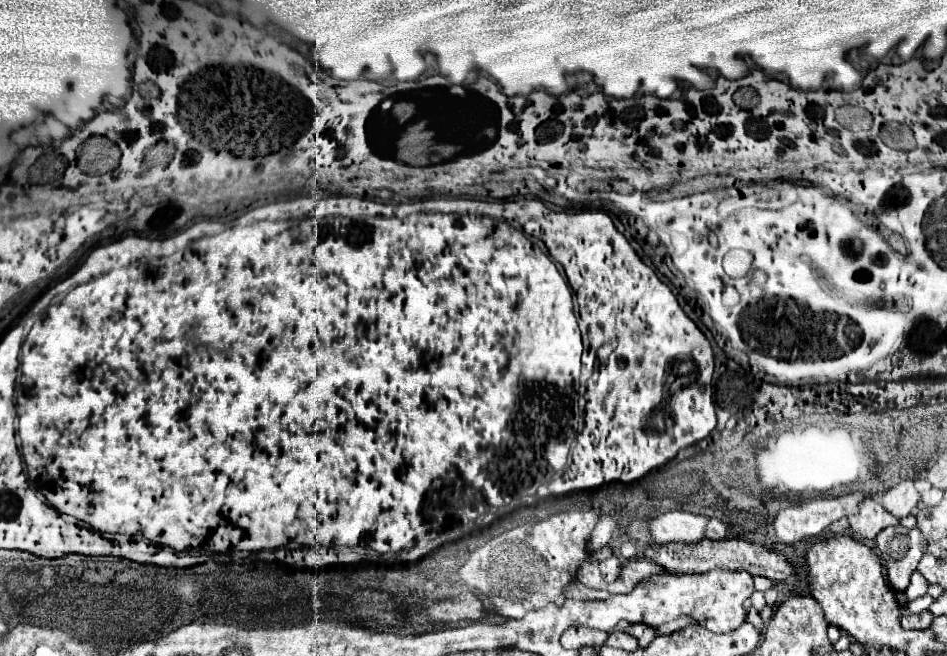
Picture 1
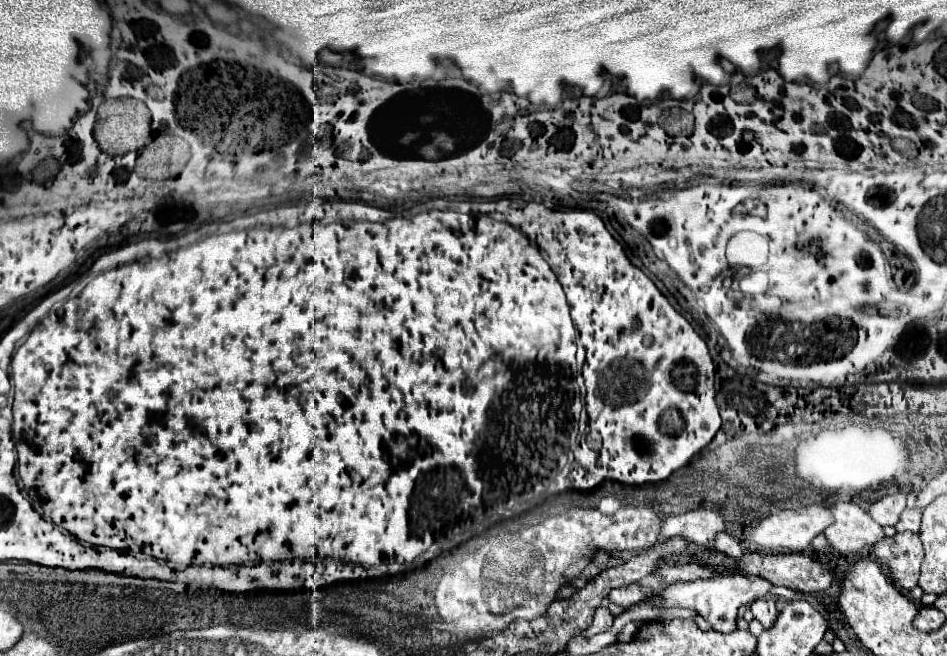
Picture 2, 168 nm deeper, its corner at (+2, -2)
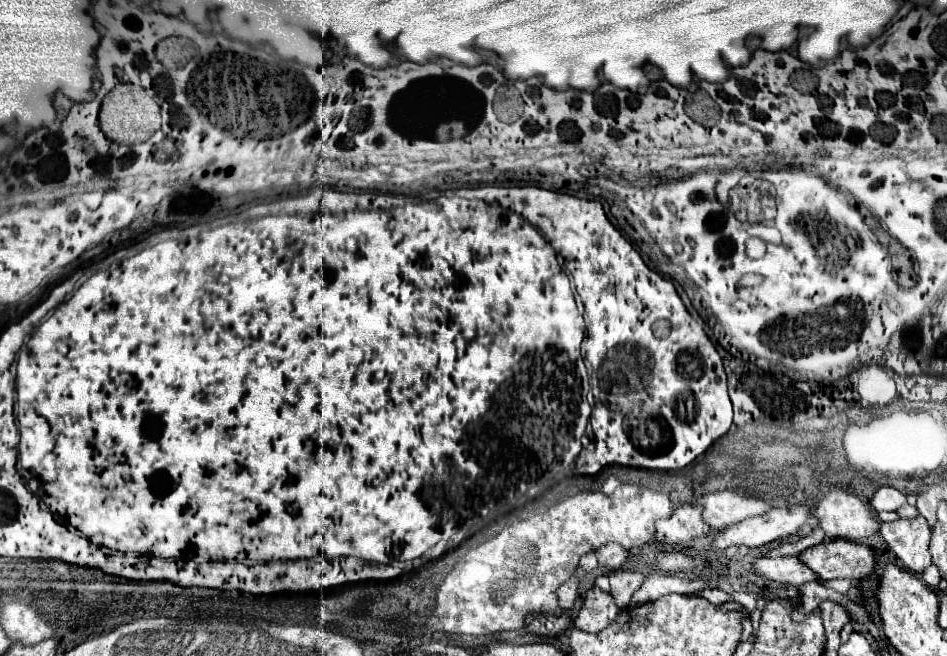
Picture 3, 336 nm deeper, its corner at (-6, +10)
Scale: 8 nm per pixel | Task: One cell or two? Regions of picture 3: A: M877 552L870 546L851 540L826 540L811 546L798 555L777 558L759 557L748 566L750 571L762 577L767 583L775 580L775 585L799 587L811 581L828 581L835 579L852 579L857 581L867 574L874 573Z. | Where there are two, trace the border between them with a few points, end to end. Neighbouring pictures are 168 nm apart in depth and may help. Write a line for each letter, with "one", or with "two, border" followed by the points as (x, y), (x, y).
A: two, border (798, 555), (808, 567), (818, 579)

